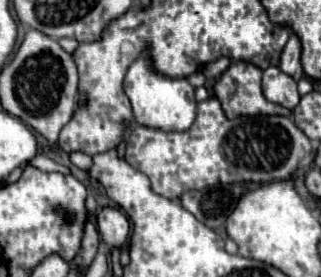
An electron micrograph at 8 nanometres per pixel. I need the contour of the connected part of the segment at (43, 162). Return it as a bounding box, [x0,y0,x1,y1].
[29,154,70,175]

